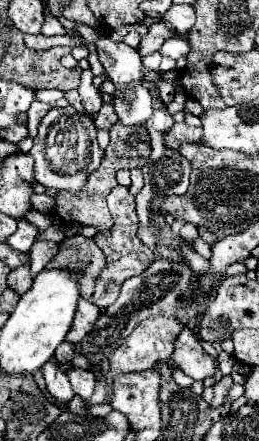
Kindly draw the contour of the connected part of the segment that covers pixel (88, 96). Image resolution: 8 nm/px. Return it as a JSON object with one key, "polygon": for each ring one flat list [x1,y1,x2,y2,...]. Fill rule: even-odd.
{"polygon":[[91,69,81,73,81,85,79,85,79,95,81,95,81,103,85,107,87,113,97,113,103,105,103,93,93,85,93,73]]}

